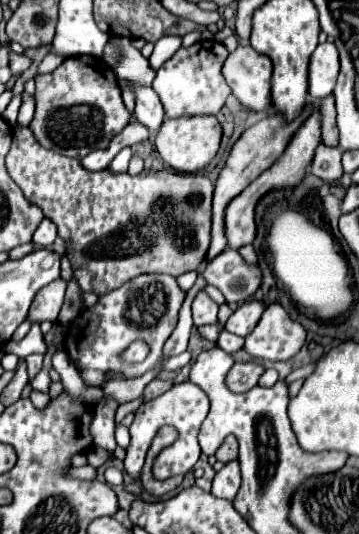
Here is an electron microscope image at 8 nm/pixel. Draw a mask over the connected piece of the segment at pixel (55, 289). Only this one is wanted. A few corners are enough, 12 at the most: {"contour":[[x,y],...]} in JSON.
{"contour":[[62,279],[42,287],[30,323],[56,321],[64,301]]}

